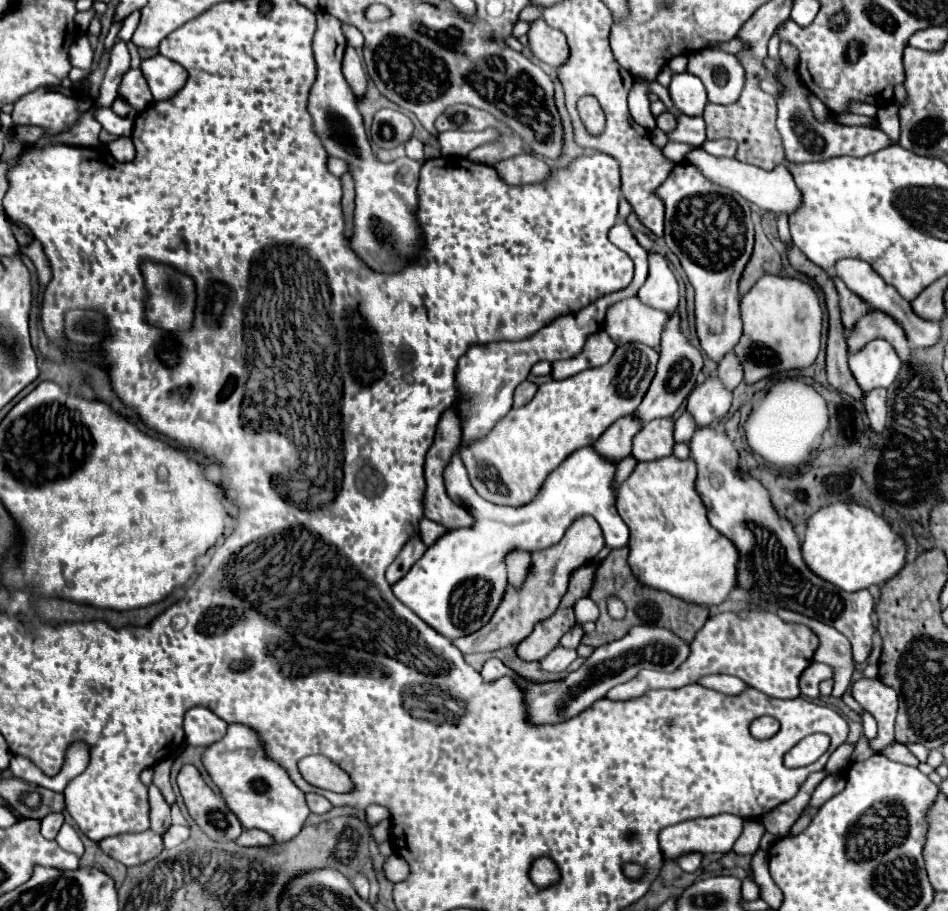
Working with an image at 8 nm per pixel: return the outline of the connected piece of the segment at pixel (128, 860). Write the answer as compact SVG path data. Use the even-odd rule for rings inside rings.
M144 830L140 834L120 834L120 836L110 836L100 842L100 848L114 858L116 862L122 862L124 866L140 866L152 858L156 858L162 850L162 836Z

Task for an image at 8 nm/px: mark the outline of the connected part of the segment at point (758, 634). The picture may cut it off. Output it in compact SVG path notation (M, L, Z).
M750 608L740 612L722 612L704 624L690 644L692 652L688 660L672 674L656 670L640 670L636 678L618 684L606 696L612 700L638 698L656 688L682 688L708 674L730 674L744 680L748 686L758 688L772 698L798 698L800 674L810 666L814 652L818 650L816 634L804 624L784 622L776 612Z

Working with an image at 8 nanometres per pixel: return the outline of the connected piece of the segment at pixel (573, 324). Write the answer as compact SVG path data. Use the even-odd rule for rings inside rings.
M626 222L616 224L610 230L610 242L614 246L618 246L620 250L624 250L626 254L634 254L634 266L636 266L636 274L634 274L634 286L628 286L620 292L608 294L598 298L596 302L592 302L590 306L572 312L572 314L564 314L560 318L554 318L550 324L546 324L544 328L540 328L534 336L526 338L526 340L518 340L518 342L492 342L492 344L472 344L466 354L464 360L458 362L458 390L460 390L460 402L458 402L458 412L462 416L462 432L464 432L464 440L478 440L482 438L486 432L492 430L492 426L512 408L512 394L514 388L526 380L530 368L540 362L540 360L548 360L548 362L556 362L556 360L566 360L566 358L574 358L588 336L598 332L604 326L604 316L606 310L630 296L636 296L640 286L646 282L648 276L648 254L646 250L636 242L630 226Z

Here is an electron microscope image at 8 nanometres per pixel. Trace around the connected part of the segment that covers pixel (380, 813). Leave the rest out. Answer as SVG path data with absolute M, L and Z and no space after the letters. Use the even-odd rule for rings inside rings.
M370 804L366 808L366 822L370 822L370 826L382 822L382 820L388 820L390 818L390 812L384 808L384 806L378 806L378 804Z

